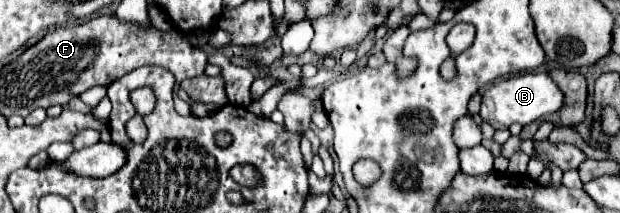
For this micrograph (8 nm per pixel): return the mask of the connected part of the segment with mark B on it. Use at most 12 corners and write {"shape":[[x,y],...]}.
{"shape":[[547,72],[503,78],[483,90],[495,130],[555,112],[563,94]]}

